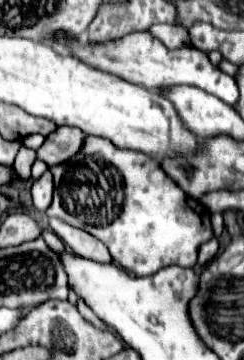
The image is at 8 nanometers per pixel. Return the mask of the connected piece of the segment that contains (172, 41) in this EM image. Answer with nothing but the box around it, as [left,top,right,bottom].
[149,24,189,48]

